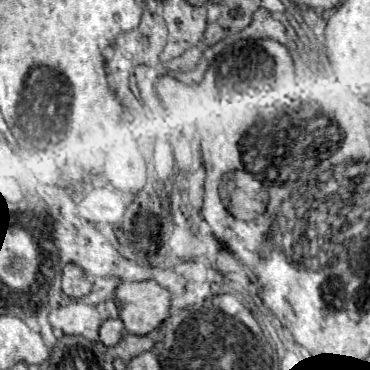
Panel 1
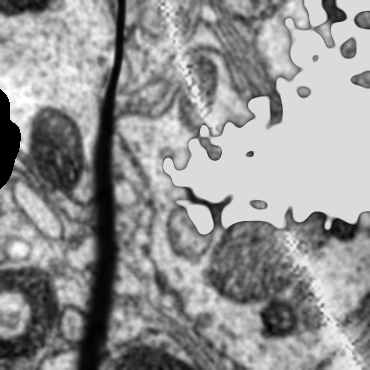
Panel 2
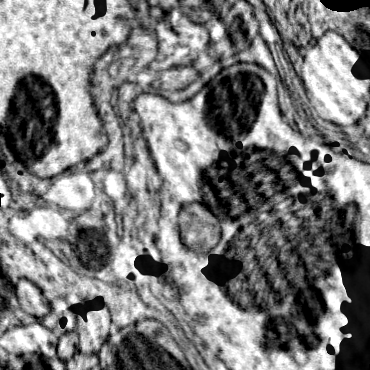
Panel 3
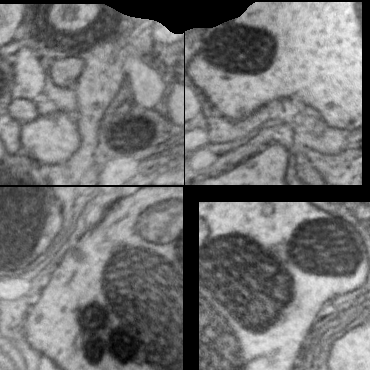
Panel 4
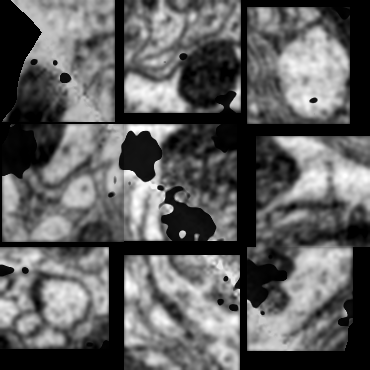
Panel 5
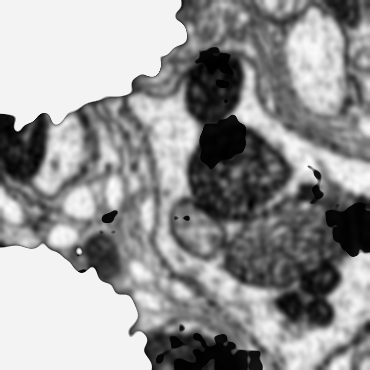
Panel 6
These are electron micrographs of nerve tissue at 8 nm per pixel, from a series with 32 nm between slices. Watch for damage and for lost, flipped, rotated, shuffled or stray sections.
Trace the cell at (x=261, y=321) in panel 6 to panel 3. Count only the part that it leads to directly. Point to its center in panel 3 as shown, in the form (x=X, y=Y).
(x=296, y=260)

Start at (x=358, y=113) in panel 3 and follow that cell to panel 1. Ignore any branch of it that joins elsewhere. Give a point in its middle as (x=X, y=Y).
(x=361, y=36)

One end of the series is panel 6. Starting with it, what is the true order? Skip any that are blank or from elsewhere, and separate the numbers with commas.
6, 5, 1, 4, 2, 3

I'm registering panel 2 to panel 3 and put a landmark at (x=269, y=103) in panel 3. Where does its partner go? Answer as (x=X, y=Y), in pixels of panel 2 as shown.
(x=223, y=82)

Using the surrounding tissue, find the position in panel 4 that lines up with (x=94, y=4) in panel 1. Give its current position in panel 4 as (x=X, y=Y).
(x=335, y=83)

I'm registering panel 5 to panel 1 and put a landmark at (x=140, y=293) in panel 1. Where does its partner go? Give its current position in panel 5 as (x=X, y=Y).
(x=63, y=291)

